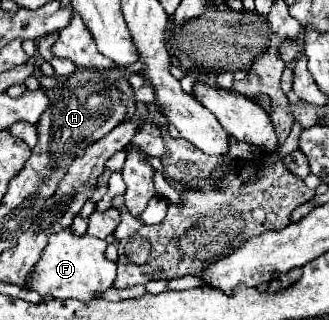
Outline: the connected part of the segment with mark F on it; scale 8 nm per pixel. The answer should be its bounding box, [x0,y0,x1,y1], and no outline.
[27,229,117,301]

